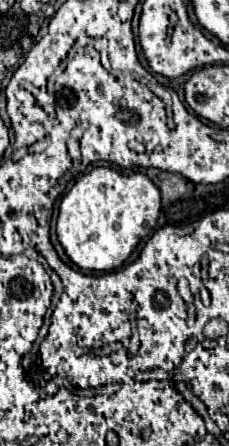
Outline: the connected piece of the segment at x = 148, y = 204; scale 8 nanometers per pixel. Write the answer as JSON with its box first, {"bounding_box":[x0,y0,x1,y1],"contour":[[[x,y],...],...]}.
{"bounding_box":[56,167,160,271],"contour":[[[96,167],[80,177],[64,195],[58,209],[56,237],[68,259],[84,271],[114,271],[148,237],[160,215],[160,191],[144,175],[124,175],[110,167]]]}

